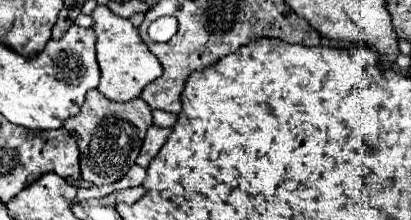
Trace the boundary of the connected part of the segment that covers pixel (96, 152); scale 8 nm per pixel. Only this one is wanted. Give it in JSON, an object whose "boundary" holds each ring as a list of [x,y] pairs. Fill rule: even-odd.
{"boundary":[[[90,90],[80,112],[64,122],[64,128],[76,138],[80,148],[82,180],[96,186],[120,180],[132,166],[144,142],[146,130],[152,124],[152,110],[142,98],[128,102],[112,102],[98,90]]]}

